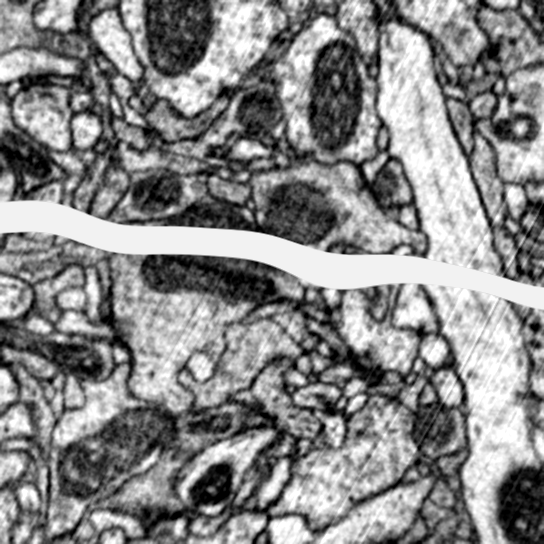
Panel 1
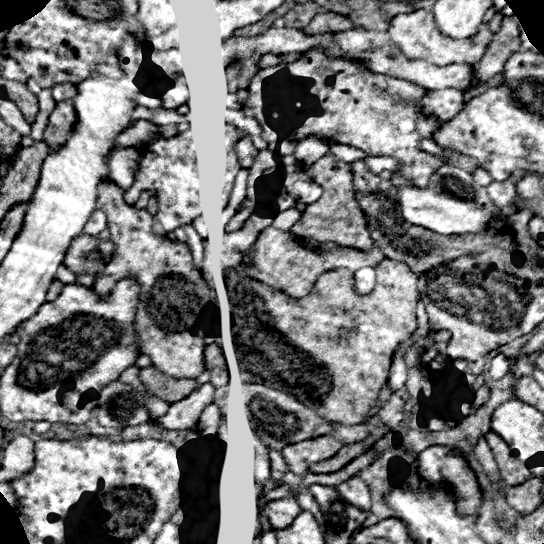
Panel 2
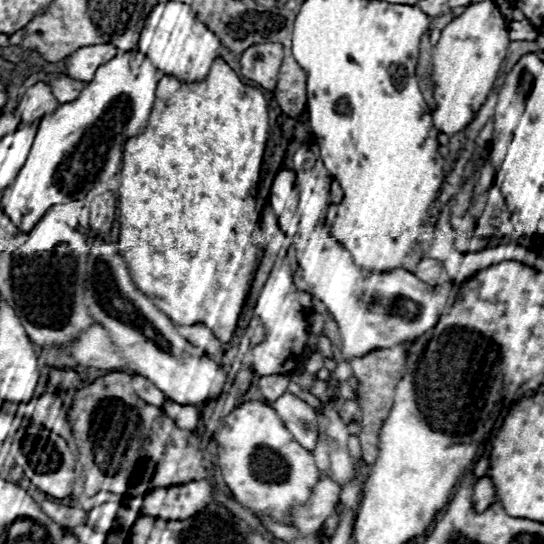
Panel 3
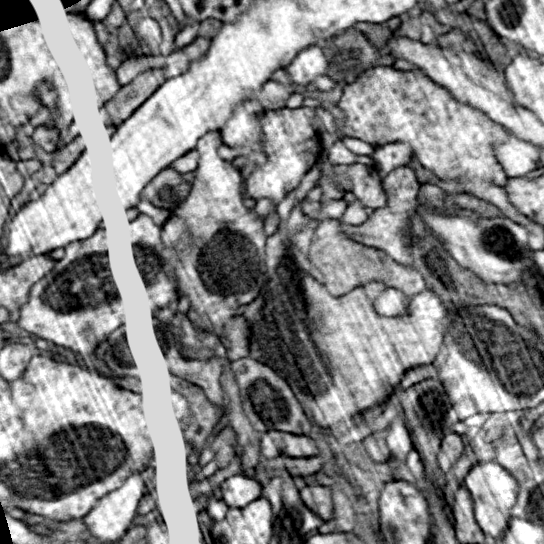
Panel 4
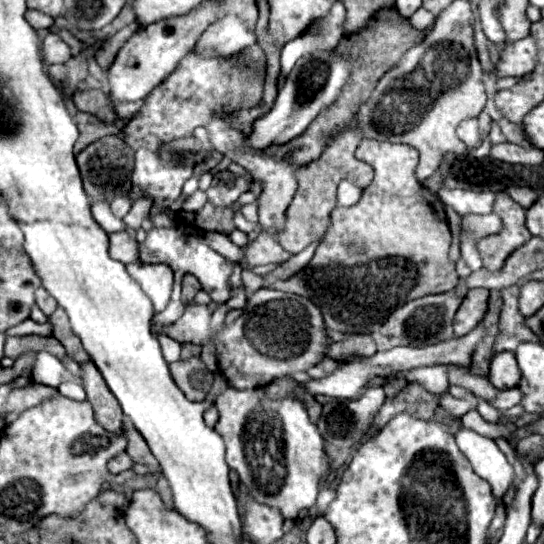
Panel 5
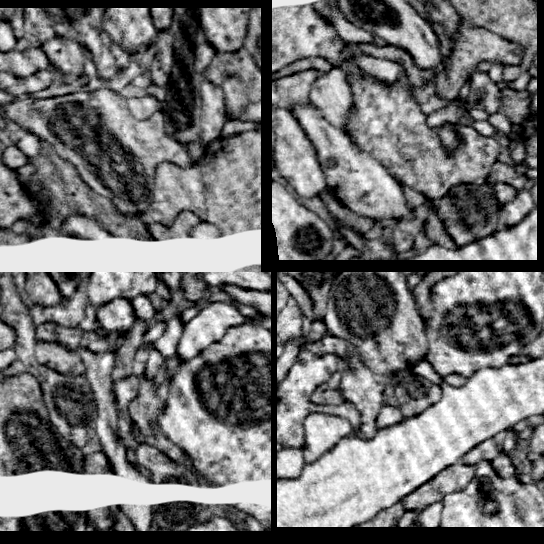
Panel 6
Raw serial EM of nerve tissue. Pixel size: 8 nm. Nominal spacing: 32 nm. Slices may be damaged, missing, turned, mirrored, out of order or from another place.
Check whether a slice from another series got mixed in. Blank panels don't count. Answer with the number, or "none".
3

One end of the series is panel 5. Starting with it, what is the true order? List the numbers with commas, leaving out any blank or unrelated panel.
5, 6, 1, 4, 2

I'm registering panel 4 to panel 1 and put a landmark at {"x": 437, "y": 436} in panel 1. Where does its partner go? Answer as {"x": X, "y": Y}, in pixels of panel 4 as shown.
{"x": 355, "y": 57}

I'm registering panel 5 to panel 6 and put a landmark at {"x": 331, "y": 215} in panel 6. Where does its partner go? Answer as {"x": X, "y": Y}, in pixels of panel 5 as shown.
{"x": 117, "y": 28}

